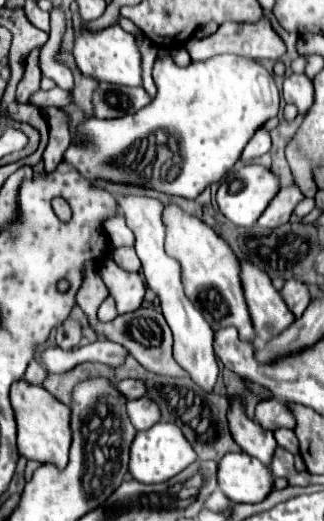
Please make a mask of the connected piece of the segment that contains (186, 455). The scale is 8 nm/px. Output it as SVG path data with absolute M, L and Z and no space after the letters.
M157 422L151 430L137 432L133 444L131 444L131 462L129 462L129 472L133 474L135 480L143 484L157 484L173 478L181 470L185 470L191 462L197 460L197 454L193 446L183 438L181 430L173 426L171 422Z

